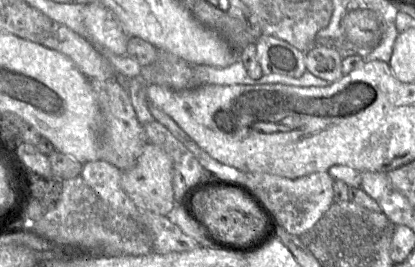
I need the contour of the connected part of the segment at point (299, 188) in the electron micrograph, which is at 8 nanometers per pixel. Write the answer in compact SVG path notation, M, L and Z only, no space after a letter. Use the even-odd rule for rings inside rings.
M317 172L296 179L267 173L246 173L245 184L261 200L274 222L299 237L310 230L334 203L333 181L328 172Z

